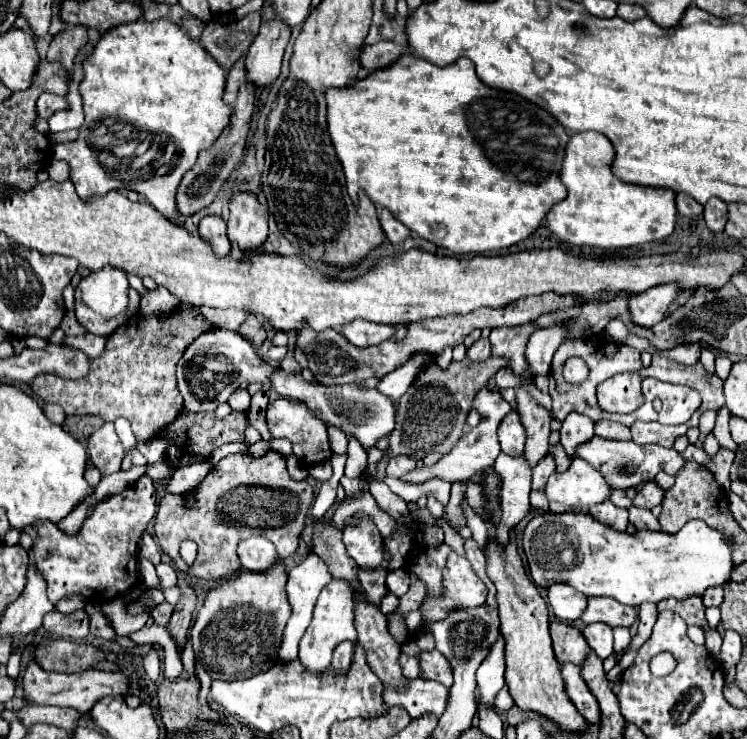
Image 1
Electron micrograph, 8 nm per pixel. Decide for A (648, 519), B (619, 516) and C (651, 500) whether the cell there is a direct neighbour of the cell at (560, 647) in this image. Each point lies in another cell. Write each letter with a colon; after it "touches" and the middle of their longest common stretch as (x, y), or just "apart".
A: apart
B: apart
C: apart

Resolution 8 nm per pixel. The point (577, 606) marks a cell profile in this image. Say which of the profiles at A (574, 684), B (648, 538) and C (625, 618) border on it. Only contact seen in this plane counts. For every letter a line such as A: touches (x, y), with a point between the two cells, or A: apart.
A: apart
B: touches (569, 585)
C: touches (583, 610)

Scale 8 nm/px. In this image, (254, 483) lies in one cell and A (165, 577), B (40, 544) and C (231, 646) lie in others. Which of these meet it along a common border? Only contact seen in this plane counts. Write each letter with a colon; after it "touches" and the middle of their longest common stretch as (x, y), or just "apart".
A: touches (172, 564)
B: touches (156, 510)
C: touches (230, 577)

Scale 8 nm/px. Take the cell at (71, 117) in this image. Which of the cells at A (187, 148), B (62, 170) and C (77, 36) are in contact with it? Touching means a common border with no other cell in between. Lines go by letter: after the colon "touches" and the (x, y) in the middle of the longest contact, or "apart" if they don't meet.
A: touches (79, 92)
B: apart
C: touches (74, 65)

